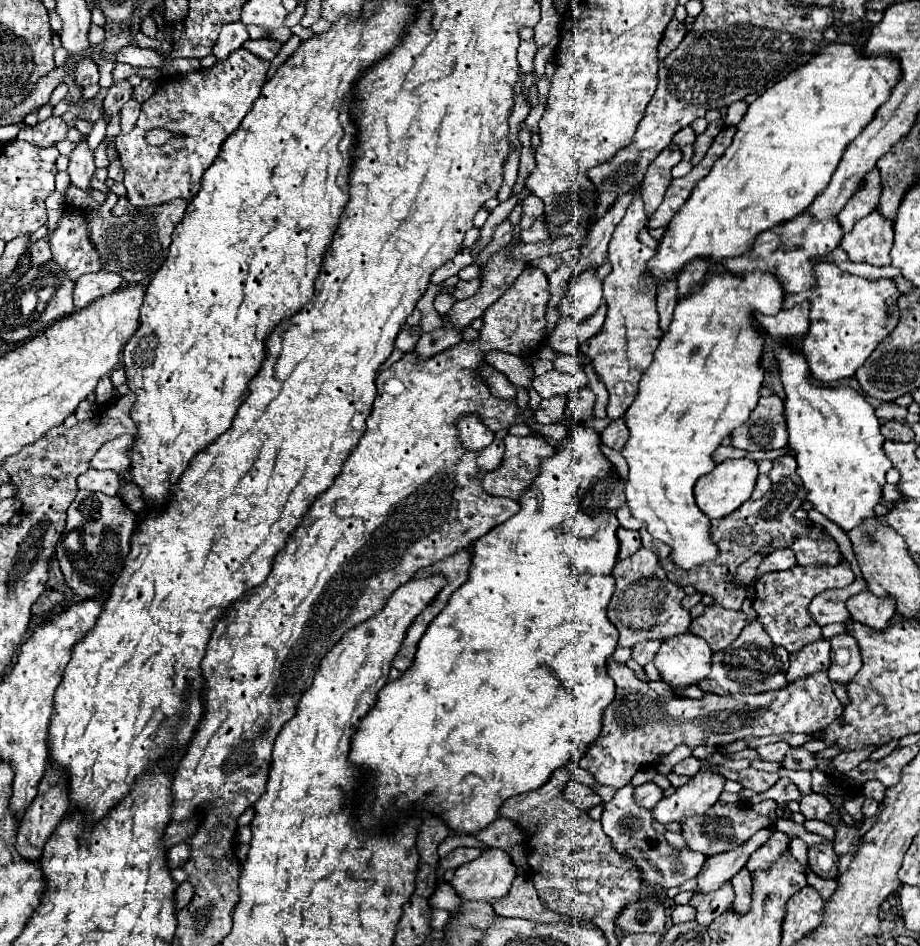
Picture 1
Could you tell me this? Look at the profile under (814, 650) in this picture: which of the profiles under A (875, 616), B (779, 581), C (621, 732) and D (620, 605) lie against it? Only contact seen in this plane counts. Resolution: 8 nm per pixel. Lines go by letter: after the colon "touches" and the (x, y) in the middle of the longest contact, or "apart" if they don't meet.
A: apart
B: touches (805, 646)
C: touches (808, 676)
D: apart

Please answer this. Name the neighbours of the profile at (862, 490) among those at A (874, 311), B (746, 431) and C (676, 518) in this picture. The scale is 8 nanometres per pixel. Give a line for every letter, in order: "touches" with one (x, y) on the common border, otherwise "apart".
A: touches (806, 331)
B: touches (785, 421)
C: touches (766, 315)

